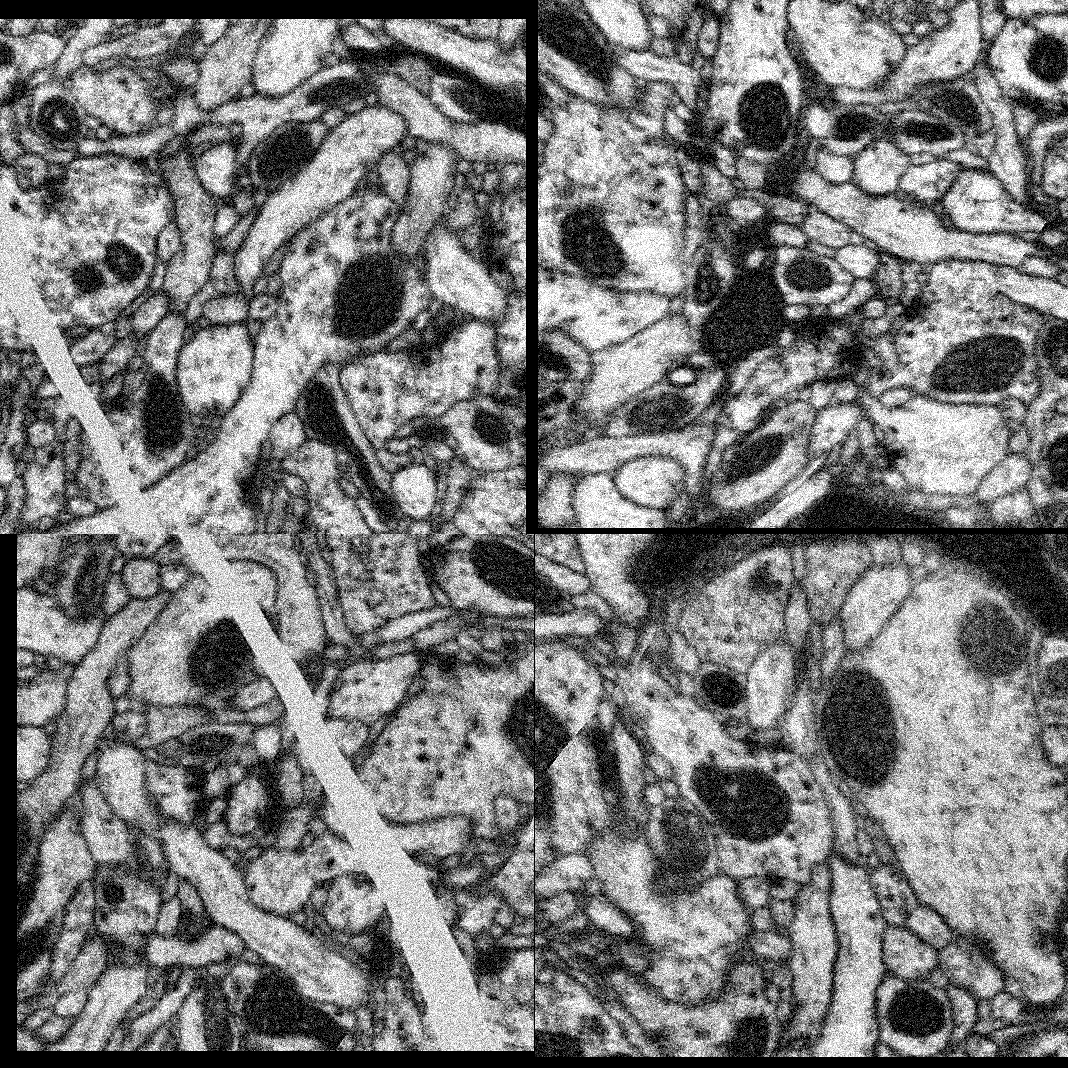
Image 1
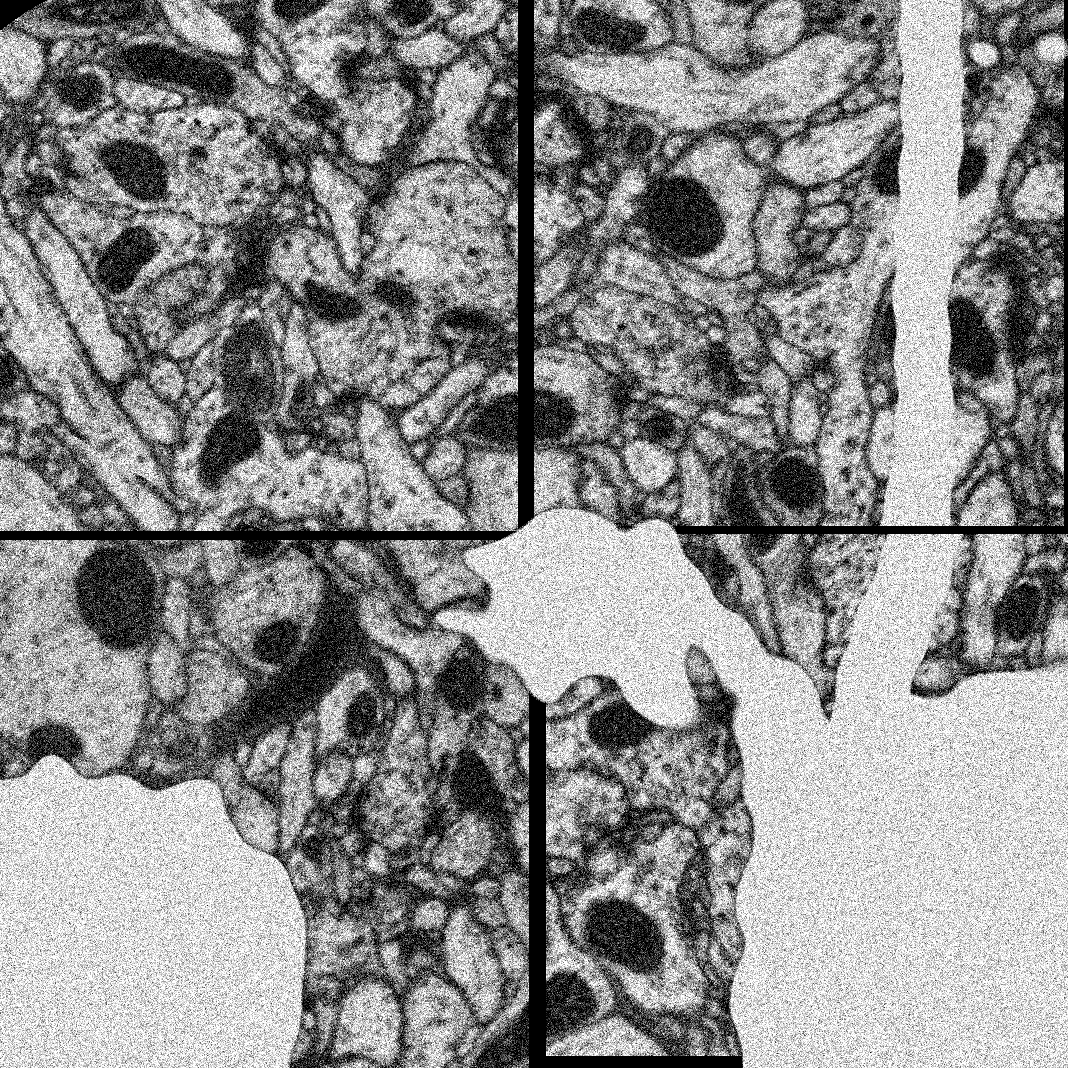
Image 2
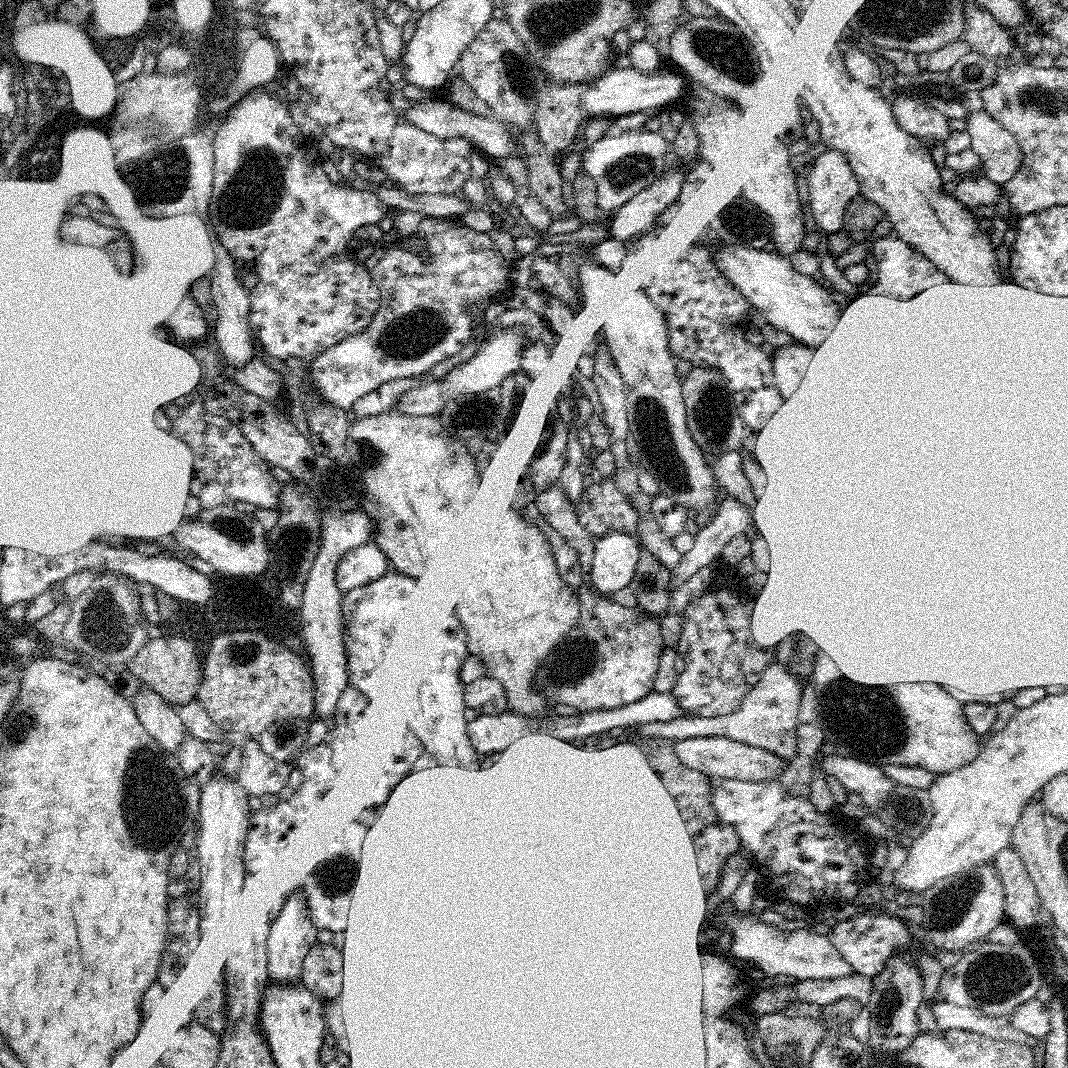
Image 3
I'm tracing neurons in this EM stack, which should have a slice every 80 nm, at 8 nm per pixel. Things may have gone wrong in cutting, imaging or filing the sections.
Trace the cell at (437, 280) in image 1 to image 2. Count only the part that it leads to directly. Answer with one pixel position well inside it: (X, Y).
(695, 664)

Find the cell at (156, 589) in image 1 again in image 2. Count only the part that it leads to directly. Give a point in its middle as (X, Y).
(828, 217)

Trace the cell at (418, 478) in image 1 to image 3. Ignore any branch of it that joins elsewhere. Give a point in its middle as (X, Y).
(615, 558)

